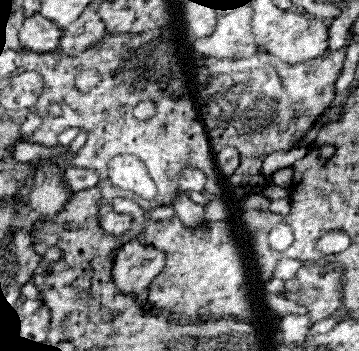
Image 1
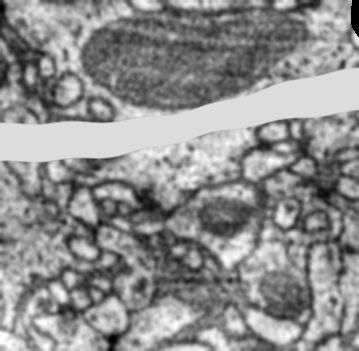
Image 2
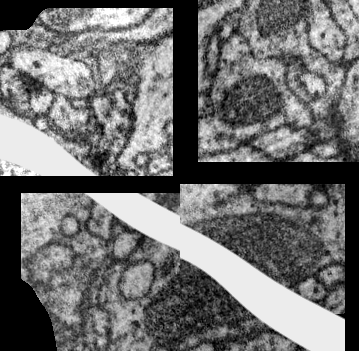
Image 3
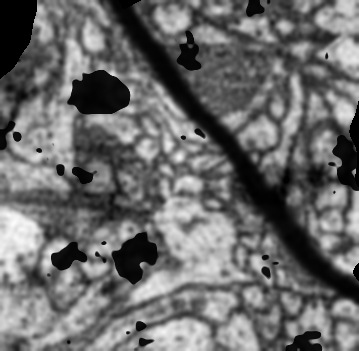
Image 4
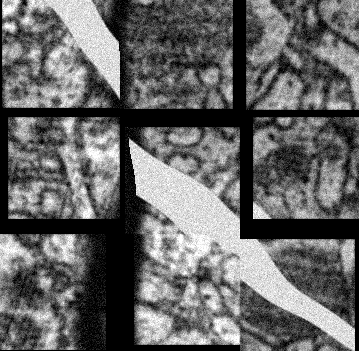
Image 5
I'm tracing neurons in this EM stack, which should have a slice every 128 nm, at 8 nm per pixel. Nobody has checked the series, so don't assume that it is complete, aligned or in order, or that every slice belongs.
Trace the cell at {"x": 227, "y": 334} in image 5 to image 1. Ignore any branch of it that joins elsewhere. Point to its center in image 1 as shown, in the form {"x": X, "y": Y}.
{"x": 138, "y": 266}

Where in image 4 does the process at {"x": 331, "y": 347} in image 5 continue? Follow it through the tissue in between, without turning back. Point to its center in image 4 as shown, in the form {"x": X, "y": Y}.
{"x": 348, "y": 338}

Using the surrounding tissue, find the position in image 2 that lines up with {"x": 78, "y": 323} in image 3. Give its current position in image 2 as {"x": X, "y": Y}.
{"x": 24, "y": 77}

